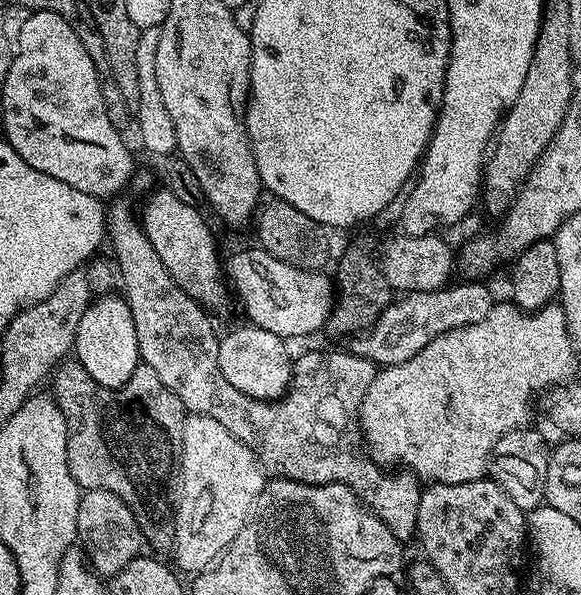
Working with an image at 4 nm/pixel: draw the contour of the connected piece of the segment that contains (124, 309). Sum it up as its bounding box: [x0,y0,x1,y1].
[73,293,140,390]

